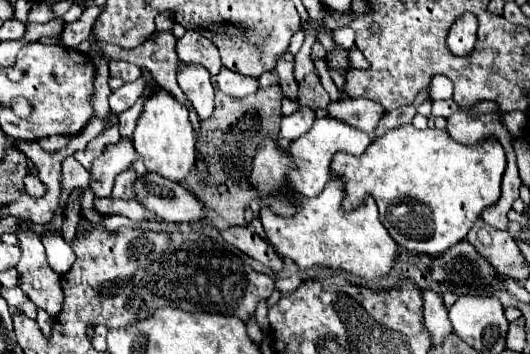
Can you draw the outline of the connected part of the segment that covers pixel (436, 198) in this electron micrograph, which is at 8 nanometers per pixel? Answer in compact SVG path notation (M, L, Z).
M412 123L396 127L394 131L388 131L386 135L374 139L360 157L352 157L340 151L338 155L334 155L332 161L332 173L346 177L346 209L354 209L366 195L374 193L376 205L380 209L380 221L388 229L392 239L400 247L430 255L440 255L454 243L462 241L480 213L498 201L504 169L506 155L502 145L494 137L484 139L476 145L462 145L454 141L446 129L416 129Z

